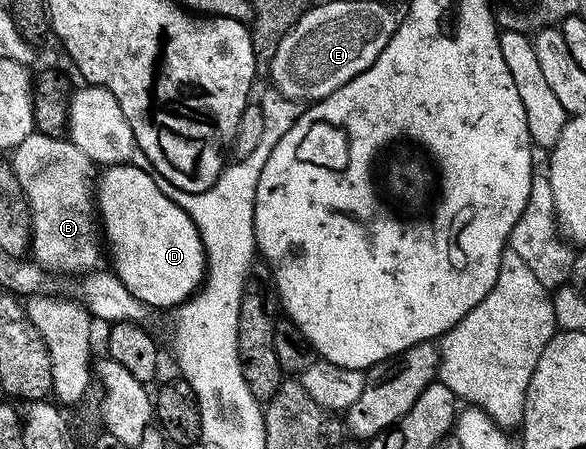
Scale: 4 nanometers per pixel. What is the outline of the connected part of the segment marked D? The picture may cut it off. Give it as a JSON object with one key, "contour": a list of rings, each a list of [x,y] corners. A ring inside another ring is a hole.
{"contour":[[[136,163],[109,165],[94,185],[98,220],[106,249],[112,252],[111,272],[145,307],[168,309],[187,301],[204,279],[204,244],[186,211],[164,194],[161,182],[147,168]]]}

